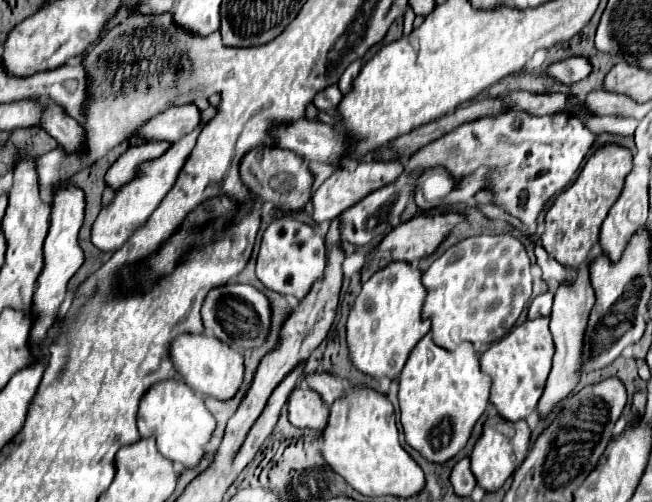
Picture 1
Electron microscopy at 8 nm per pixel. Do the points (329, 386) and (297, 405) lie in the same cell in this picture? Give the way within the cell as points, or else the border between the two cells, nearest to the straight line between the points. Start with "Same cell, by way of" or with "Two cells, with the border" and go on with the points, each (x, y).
Two cells, with the border (304, 386), (308, 386), (310, 389), (316, 391), (316, 393), (318, 393), (318, 395), (320, 395), (320, 397), (323, 399), (323, 402), (325, 402)

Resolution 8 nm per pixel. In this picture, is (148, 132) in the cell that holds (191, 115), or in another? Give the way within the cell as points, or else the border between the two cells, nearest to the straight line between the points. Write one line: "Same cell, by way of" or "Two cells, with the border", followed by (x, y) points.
Same cell, by way of (170, 130)

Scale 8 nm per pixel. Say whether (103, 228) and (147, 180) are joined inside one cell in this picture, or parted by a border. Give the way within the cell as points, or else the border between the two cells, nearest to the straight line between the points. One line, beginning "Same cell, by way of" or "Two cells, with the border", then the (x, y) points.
Same cell, by way of (127, 219)

